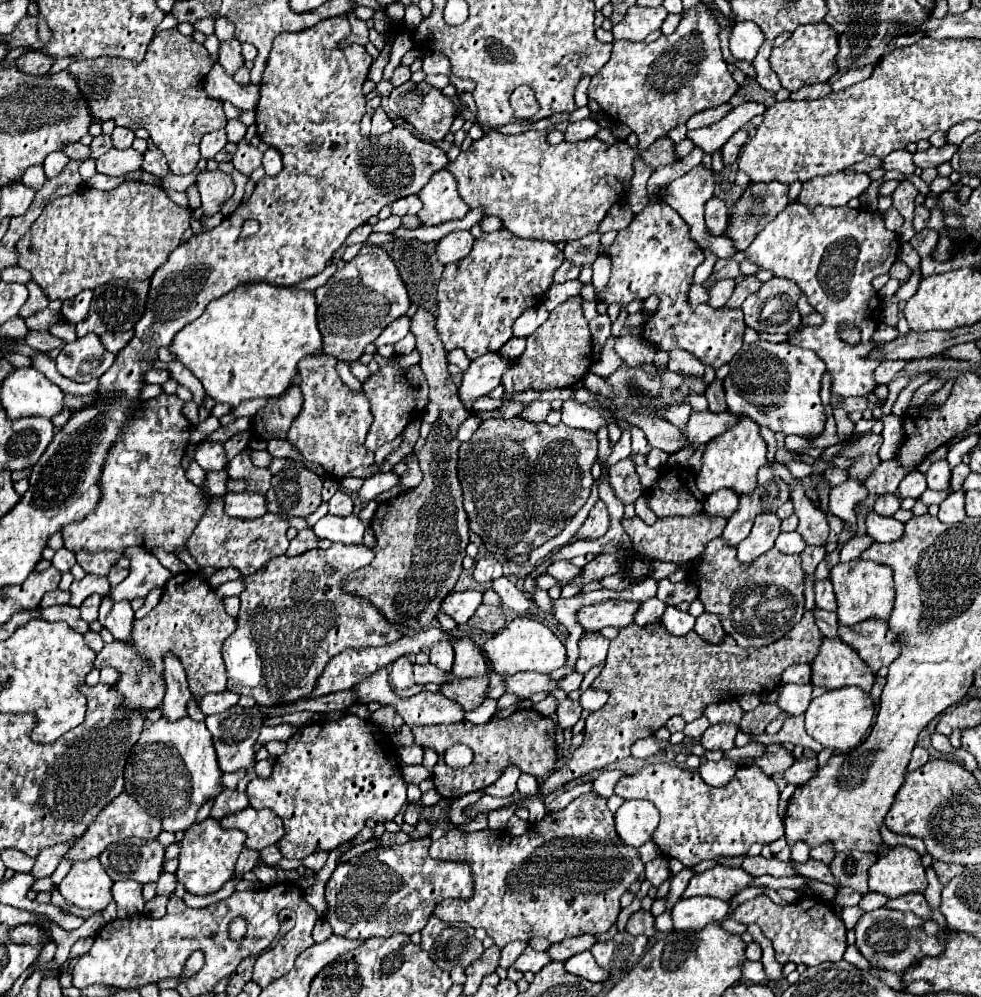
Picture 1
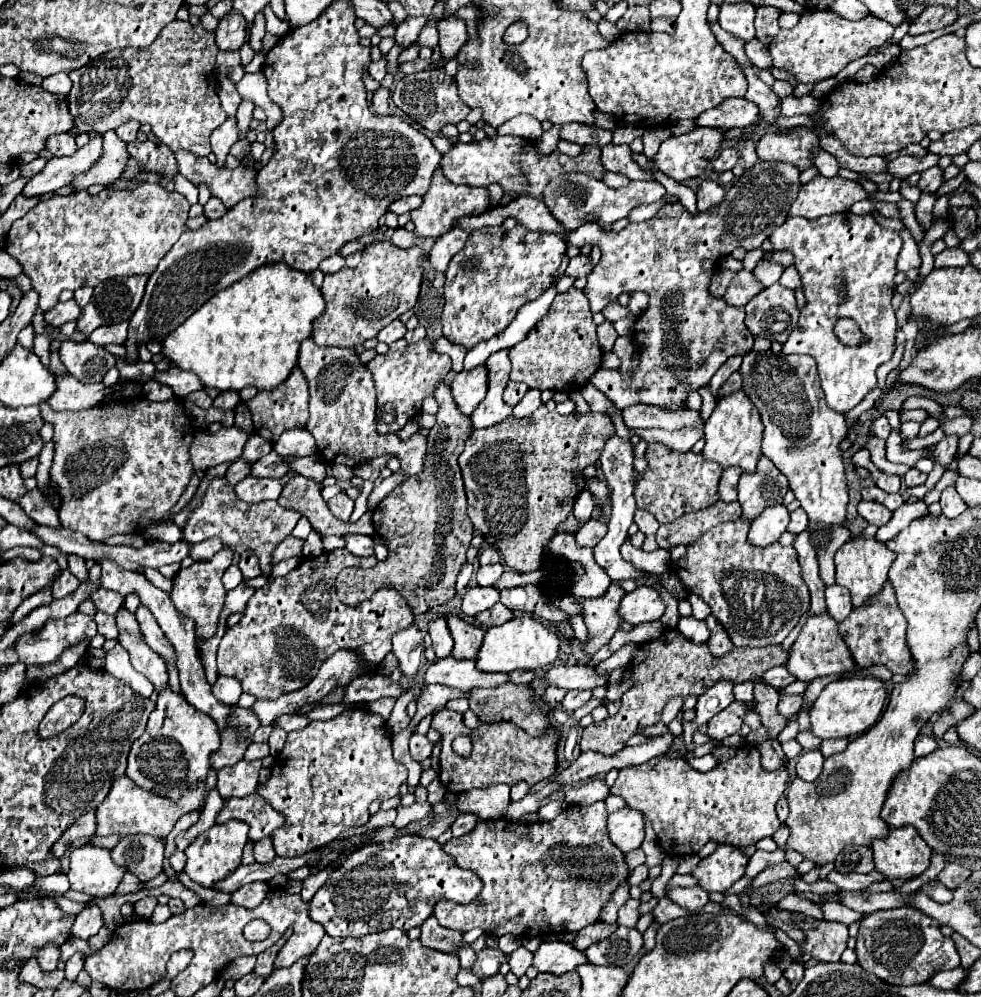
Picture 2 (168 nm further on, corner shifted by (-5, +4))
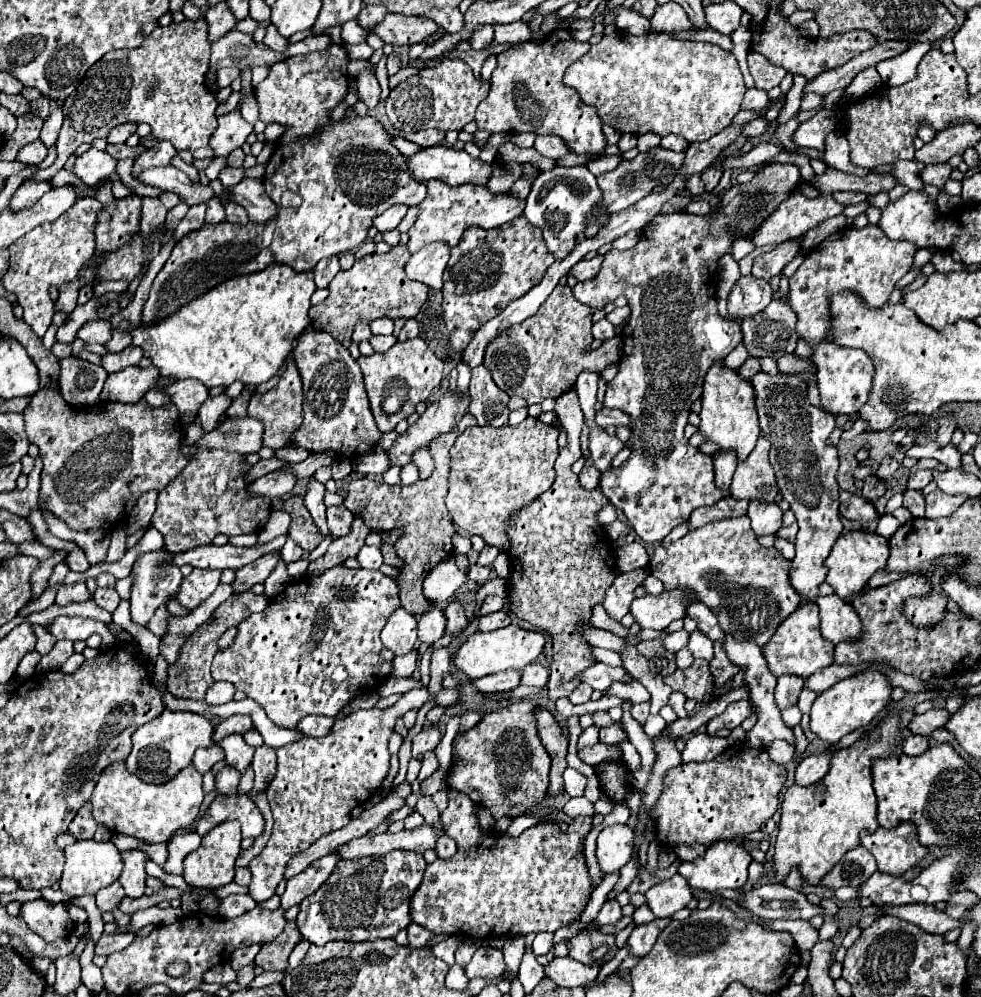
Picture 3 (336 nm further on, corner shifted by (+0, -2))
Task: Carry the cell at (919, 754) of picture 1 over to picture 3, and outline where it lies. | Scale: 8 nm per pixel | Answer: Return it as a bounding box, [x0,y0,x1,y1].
[902,736,930,756]

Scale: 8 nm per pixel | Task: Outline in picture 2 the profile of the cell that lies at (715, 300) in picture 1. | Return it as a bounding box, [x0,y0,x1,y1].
[725,270,763,306]

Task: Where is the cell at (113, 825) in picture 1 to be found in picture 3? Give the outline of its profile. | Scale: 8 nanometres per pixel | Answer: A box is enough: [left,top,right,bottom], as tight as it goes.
[90,762,204,842]

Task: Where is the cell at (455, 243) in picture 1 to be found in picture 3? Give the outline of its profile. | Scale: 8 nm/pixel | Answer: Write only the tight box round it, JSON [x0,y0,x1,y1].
[406,244,450,288]

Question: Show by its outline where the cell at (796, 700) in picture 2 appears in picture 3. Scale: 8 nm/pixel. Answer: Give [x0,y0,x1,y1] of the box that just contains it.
[776,676,804,710]

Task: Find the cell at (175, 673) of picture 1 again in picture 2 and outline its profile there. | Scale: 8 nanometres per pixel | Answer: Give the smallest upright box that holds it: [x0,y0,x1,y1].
[135,604,175,662]

